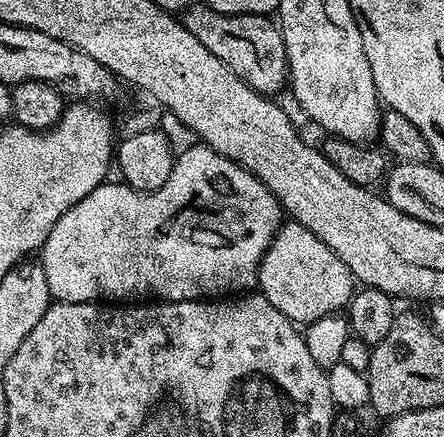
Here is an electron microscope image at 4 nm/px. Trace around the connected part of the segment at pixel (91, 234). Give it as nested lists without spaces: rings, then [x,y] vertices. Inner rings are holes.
[[[195,142],[192,150],[184,150],[175,155],[172,174],[168,174],[168,182],[164,182],[164,186],[160,186],[160,190],[138,192],[125,182],[110,183],[104,182],[96,190],[92,190],[92,194],[80,198],[80,202],[76,202],[76,206],[72,206],[72,210],[65,212],[60,218],[60,222],[56,222],[56,226],[52,226],[48,238],[42,243],[40,263],[44,270],[44,278],[48,278],[48,290],[55,301],[64,304],[68,302],[93,304],[95,302],[134,302],[139,298],[157,298],[162,302],[204,300],[226,298],[231,294],[246,294],[257,285],[258,267],[278,229],[284,223],[284,213],[280,202],[272,194],[272,190],[268,190],[268,186],[264,186],[264,182],[260,182],[260,178],[253,176],[241,164],[216,154],[216,150],[206,147],[201,142]]]

